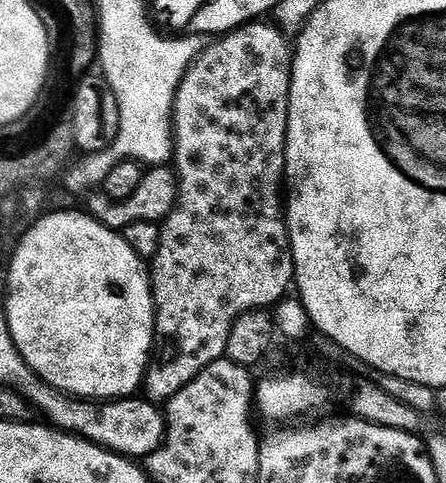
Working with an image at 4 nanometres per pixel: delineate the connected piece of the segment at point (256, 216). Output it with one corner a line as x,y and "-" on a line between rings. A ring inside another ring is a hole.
259,19
239,29
211,40
198,58
190,65
189,71
178,88
174,100
174,156
172,168
178,179
178,198
166,220
161,222
160,251
156,251
152,262
152,284
154,287
154,351
150,368
146,370
144,397
147,401
165,403
171,401
204,367
216,363
226,356
228,337
232,327
241,316
254,310
269,310
291,292
295,284
294,256
290,250
290,230
286,228
284,212
284,174
286,172
286,132
290,110
290,84
294,74
294,49
285,32
277,24
265,25

